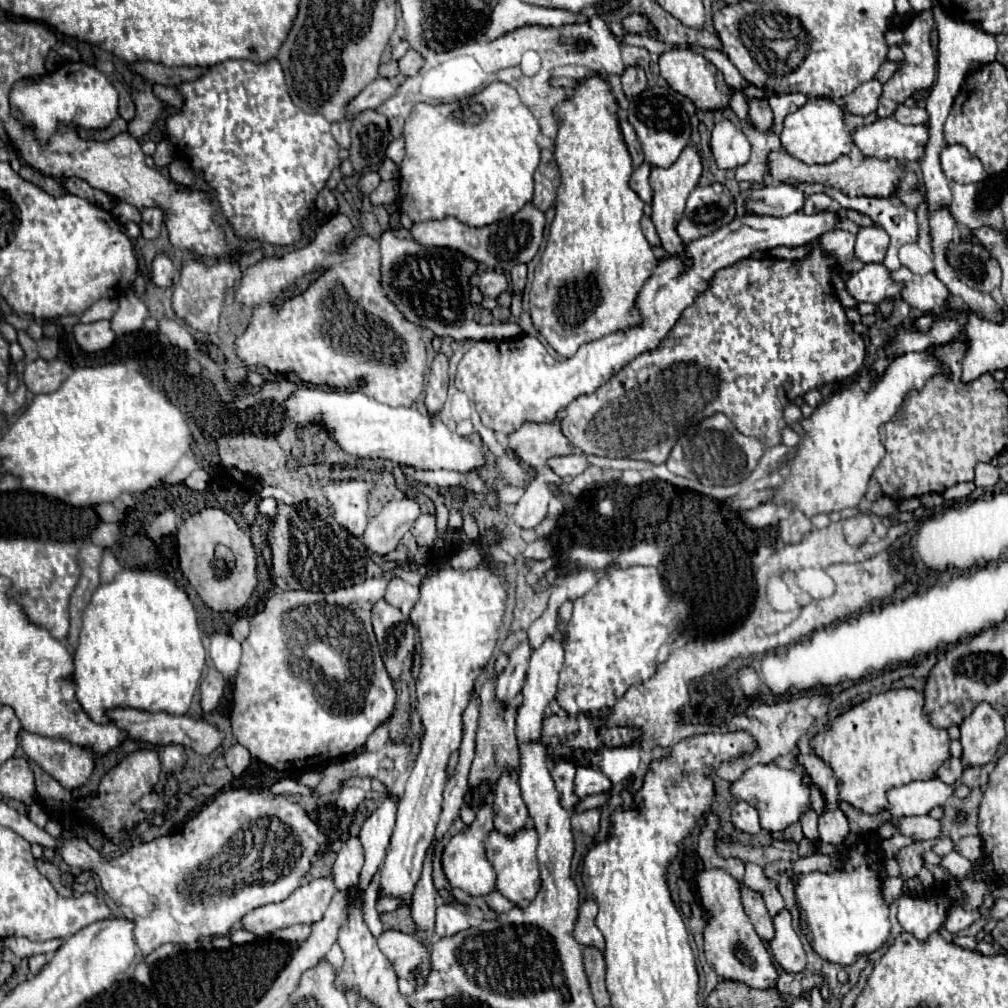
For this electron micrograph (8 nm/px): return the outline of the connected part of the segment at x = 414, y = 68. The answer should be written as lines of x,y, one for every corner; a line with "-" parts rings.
407,50
407,54
399,60
399,70
403,76
415,76
423,66
423,56
415,50

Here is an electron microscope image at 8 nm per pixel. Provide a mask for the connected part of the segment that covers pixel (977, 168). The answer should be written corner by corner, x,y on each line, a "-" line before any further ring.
959,144
945,146
939,154
939,160
941,160
941,168
943,168
945,176
953,182
969,184
969,182
985,180
985,172
983,172
983,166
981,166
979,158
971,156

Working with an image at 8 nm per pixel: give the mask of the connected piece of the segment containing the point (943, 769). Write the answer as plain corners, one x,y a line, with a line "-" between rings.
947,758
941,766
939,766
939,770
937,770
937,778
941,780
941,782
945,782
945,784
953,784
953,782
957,782
959,778
961,778
961,774
963,774
963,762
959,760
959,758

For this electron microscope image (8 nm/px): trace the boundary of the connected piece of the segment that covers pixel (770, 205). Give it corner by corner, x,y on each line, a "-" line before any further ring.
775,184
753,190
747,196
747,210
761,216
787,216
803,208
805,194
793,184

